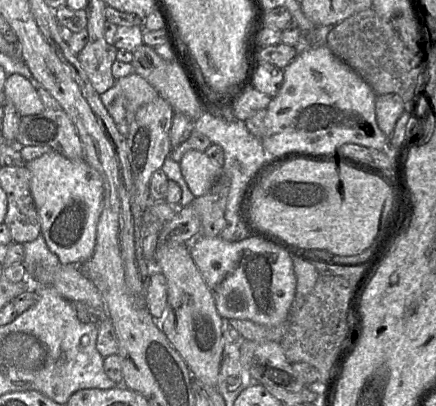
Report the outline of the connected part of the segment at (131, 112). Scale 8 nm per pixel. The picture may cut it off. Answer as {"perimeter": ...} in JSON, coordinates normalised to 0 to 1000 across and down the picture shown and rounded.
{"perimeter":[[[307,177],[268,195],[264,207],[273,212],[282,232],[289,296],[296,308],[323,261],[365,236],[346,207]]]}

